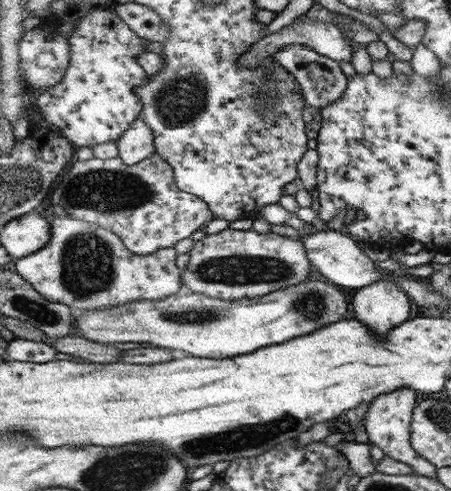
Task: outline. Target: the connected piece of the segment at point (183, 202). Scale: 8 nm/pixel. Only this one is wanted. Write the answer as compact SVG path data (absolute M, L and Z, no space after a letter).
M152 153L148 158L132 165L126 164L120 157L76 161L70 172L52 191L50 206L59 214L68 213L80 220L90 221L100 228L110 229L123 243L138 256L151 255L153 252L170 248L176 242L190 238L198 228L212 220L212 211L206 201L194 193L184 191L176 184L172 165L160 153Z

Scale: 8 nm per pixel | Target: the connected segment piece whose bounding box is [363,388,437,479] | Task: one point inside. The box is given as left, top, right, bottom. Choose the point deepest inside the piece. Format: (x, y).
(387, 421)

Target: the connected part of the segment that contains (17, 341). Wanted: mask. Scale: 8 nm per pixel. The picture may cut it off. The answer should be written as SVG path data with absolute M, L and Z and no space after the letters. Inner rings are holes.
M15 337L9 342L6 352L8 360L44 364L57 358L55 355L58 350L44 341L37 342Z

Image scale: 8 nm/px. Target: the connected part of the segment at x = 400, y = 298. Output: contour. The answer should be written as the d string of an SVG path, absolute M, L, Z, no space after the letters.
M386 277L357 289L352 308L354 318L380 336L386 336L392 328L406 322L412 312L407 292Z

